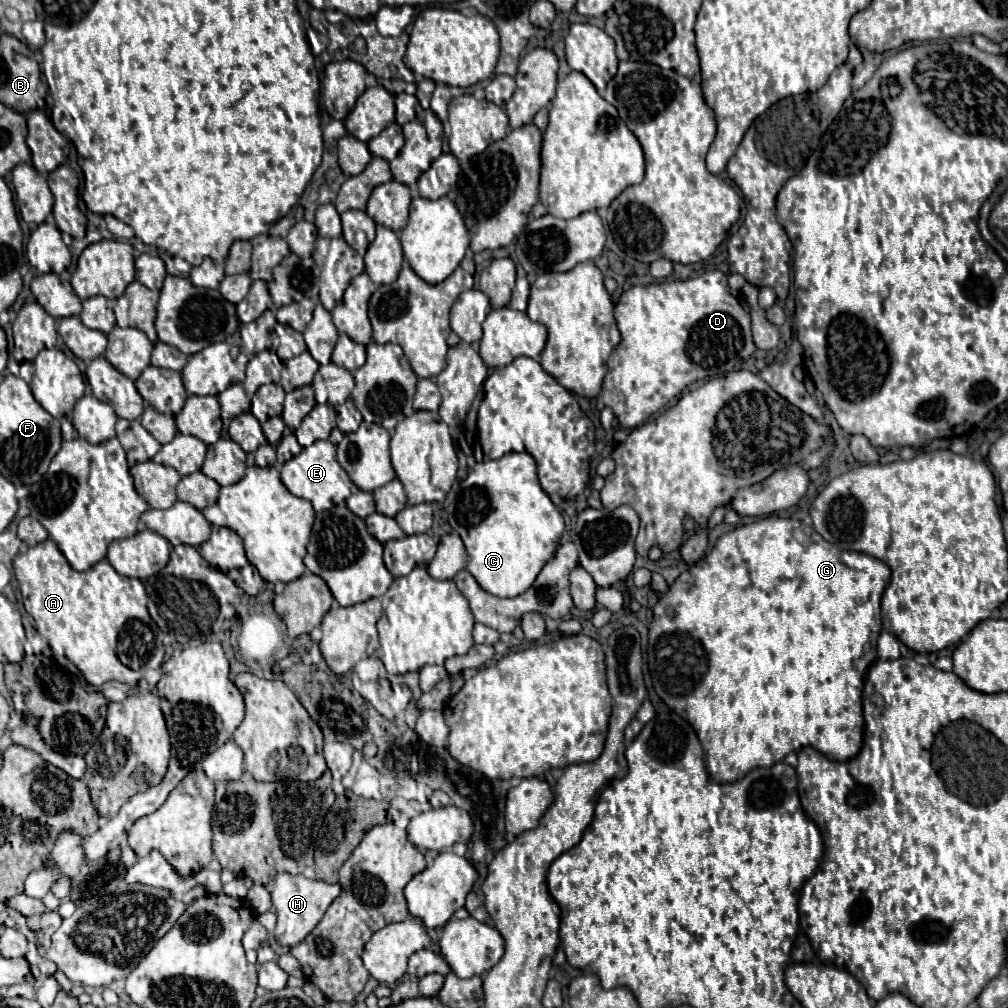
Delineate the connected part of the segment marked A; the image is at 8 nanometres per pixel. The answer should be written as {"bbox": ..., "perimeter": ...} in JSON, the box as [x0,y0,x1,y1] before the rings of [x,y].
{"bbox":[13,540,153,688],"perimeter":[[[45,540],[25,554],[17,554],[13,570],[25,610],[33,616],[37,632],[49,638],[53,659],[61,668],[66,668],[66,658],[69,658],[93,686],[109,680],[119,680],[131,688],[139,684],[141,672],[127,668],[115,650],[119,632],[129,620],[139,620],[145,626],[153,622],[147,609],[149,597],[141,580],[119,576],[107,560],[97,562],[87,572],[77,572],[53,540]]]}

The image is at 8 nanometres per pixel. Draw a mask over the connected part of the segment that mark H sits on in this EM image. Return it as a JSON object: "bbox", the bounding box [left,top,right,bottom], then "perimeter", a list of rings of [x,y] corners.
{"bbox":[271,849,341,946],"perimeter":[[[313,849],[313,866],[309,864],[301,874],[293,875],[281,872],[275,876],[275,886],[271,892],[271,902],[273,910],[277,914],[277,928],[275,928],[275,938],[279,940],[281,946],[295,946],[299,944],[323,918],[331,902],[341,894],[339,884],[329,884],[321,882],[315,878],[315,863]]]}

